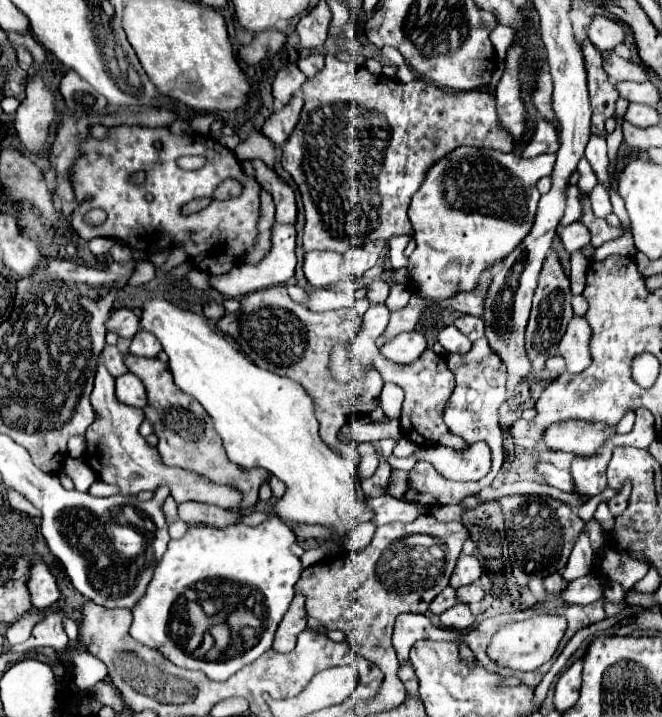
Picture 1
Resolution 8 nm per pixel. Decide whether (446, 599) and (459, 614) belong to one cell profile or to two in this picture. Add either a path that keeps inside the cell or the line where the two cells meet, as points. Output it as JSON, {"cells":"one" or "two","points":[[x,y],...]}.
{"cells":"two","points":[[436,619],[441,614],[443,614],[445,610],[450,610],[451,606],[457,604],[458,601]]}

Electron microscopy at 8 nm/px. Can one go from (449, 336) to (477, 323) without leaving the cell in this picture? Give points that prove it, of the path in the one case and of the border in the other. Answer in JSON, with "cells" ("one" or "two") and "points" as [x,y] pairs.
{"cells":"two","points":[[454,324],[463,334],[465,334],[465,336],[467,336],[467,338],[469,338],[469,340],[472,340],[472,343]]}

